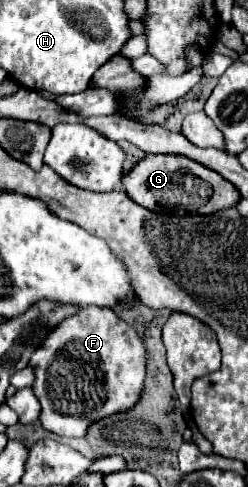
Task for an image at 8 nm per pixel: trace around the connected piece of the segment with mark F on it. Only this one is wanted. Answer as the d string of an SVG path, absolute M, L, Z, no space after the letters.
M87 306L81 308L73 318L67 318L61 322L61 326L55 326L49 332L49 338L45 338L43 346L33 352L33 358L29 358L27 366L33 366L35 382L33 382L33 394L41 402L41 426L57 436L65 438L81 438L87 434L87 428L117 412L127 412L133 406L137 406L141 394L143 394L143 382L145 382L145 360L147 350L139 334L125 324L113 310L101 308L101 306Z

